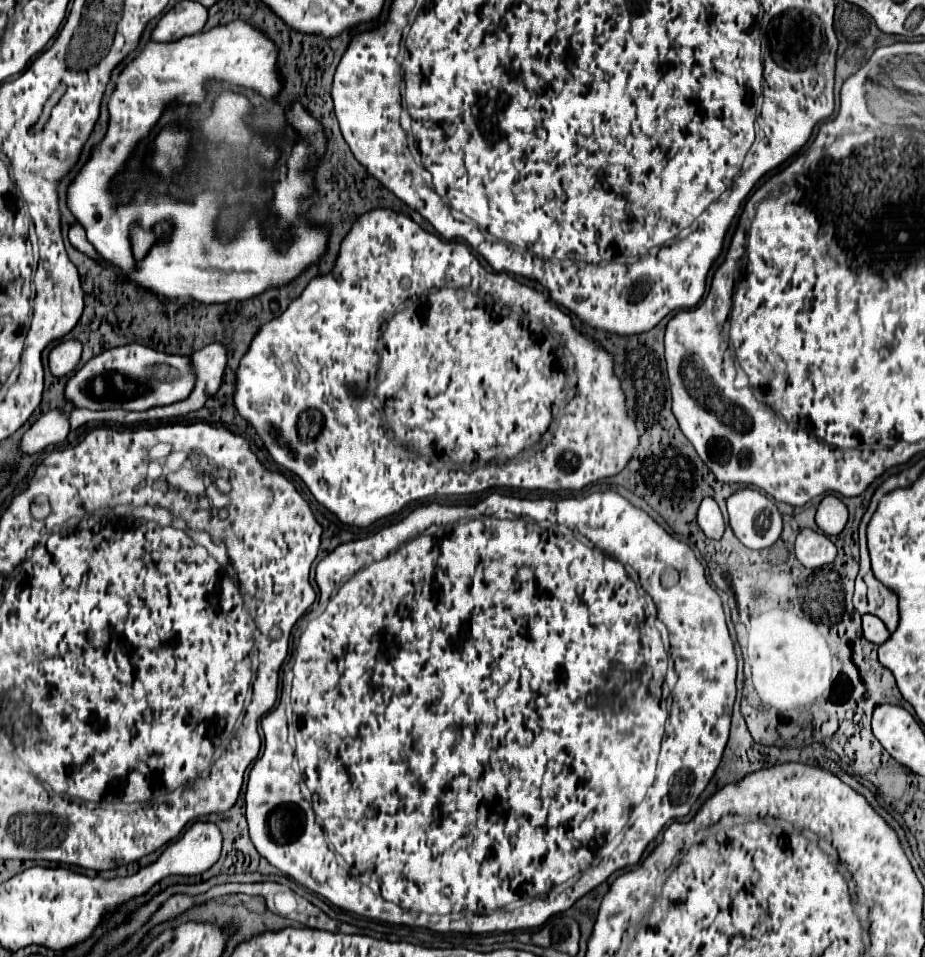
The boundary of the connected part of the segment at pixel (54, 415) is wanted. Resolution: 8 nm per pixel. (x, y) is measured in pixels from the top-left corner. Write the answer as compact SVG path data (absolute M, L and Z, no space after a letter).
M58 409L44 413L22 437L20 453L38 453L48 445L62 443L70 433L70 417Z

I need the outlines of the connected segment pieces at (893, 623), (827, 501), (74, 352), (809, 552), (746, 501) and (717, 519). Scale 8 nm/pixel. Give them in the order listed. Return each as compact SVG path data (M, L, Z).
M860 545L860 575L868 585L868 611L884 621L884 625L894 633L900 621L898 595L884 587L870 569L870 557L866 545Z
M826 495L816 511L816 525L826 533L826 535L838 535L848 521L848 509L846 505L834 497Z
M76 339L56 345L48 355L48 365L50 365L52 375L64 377L64 375L72 373L80 361L80 355L82 355L82 345Z
M804 529L796 539L796 557L808 569L822 569L836 559L836 545L812 529Z
M740 489L728 499L728 517L734 535L748 549L766 549L782 533L782 517L772 499L756 489Z
M706 497L698 509L698 527L704 531L706 537L710 539L720 539L724 533L724 519L722 513L716 505L716 501L712 501L712 497Z

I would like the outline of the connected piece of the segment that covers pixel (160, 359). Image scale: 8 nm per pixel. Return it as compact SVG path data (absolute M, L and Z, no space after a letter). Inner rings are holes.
M140 343L108 349L92 357L66 385L66 397L76 407L92 411L100 409L124 409L124 411L146 411L158 405L178 403L190 397L196 385L196 371L190 357L168 355Z

